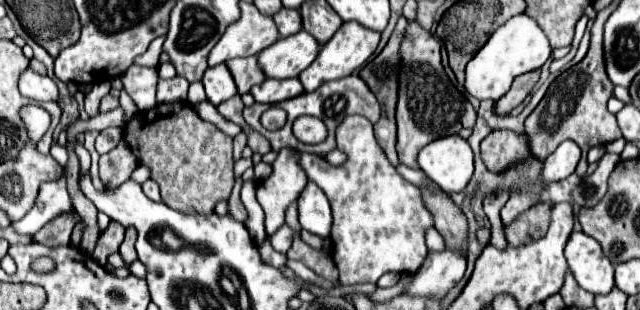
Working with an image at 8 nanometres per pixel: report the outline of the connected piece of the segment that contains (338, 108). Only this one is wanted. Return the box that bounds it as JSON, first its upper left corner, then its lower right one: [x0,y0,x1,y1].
[243,74,381,154]

